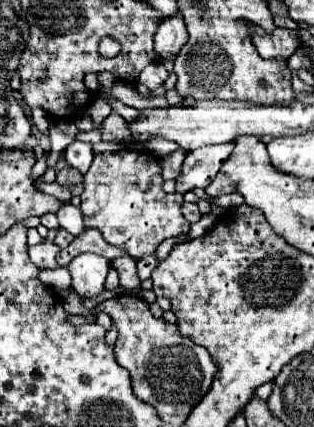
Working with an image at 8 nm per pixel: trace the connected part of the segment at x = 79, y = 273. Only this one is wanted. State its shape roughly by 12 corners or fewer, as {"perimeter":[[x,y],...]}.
{"perimeter":[[79,254],[67,266],[73,290],[95,298],[105,290],[109,262]]}

